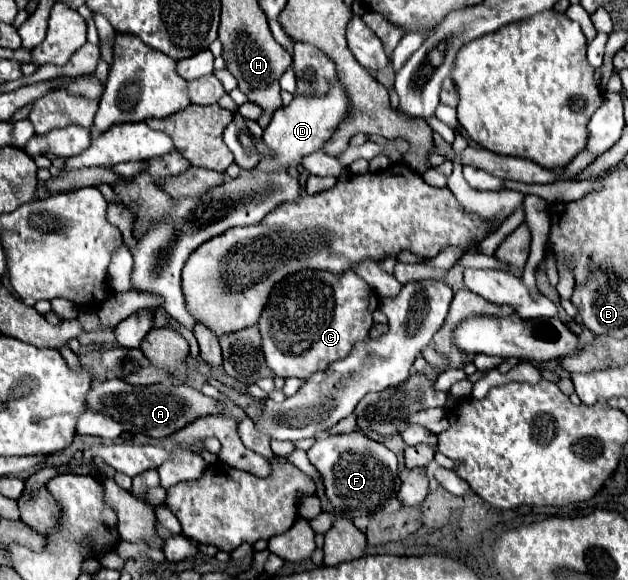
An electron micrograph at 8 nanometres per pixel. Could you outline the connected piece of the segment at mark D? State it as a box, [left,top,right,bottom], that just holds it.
[252,79,348,171]

